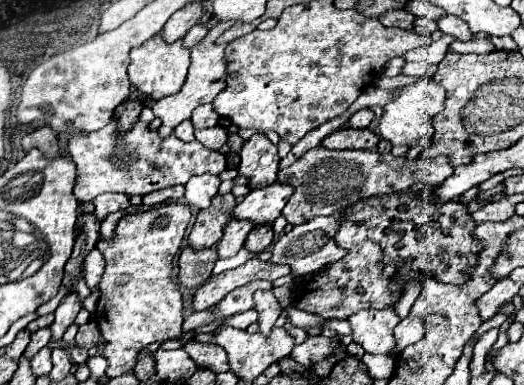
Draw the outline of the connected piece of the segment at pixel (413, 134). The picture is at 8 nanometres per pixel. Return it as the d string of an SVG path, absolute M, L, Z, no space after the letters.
M420 78L414 84L402 86L396 100L384 106L384 114L380 118L380 136L388 140L392 146L412 146L432 128L432 118L444 106L444 88L432 78Z

